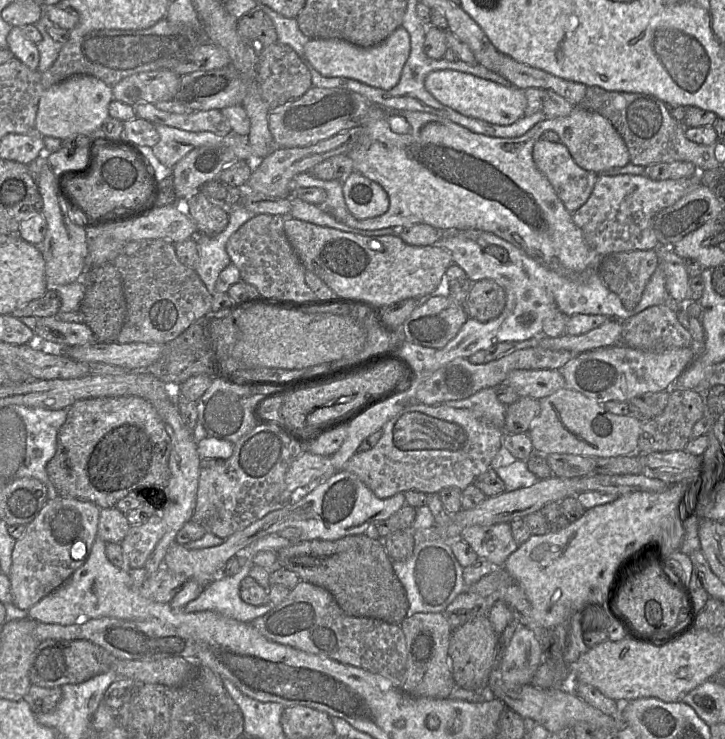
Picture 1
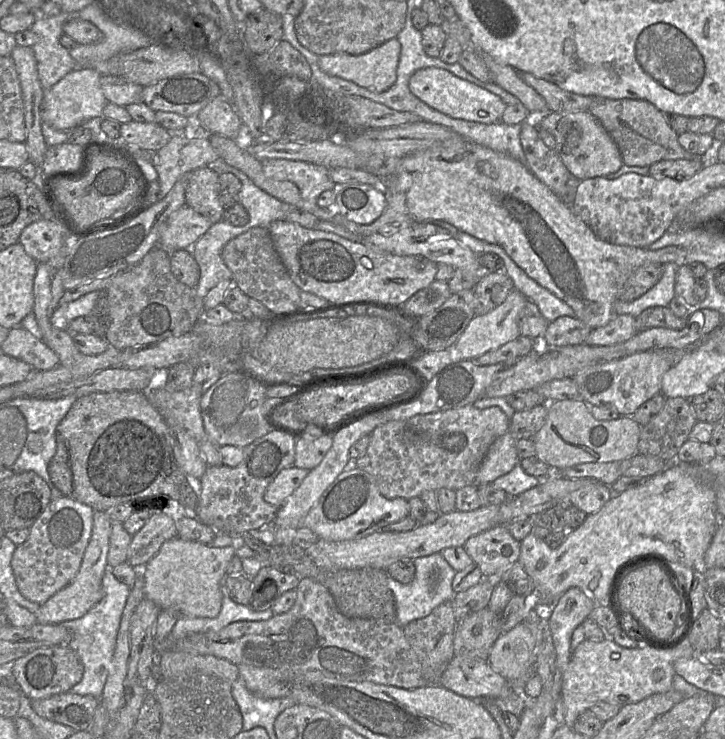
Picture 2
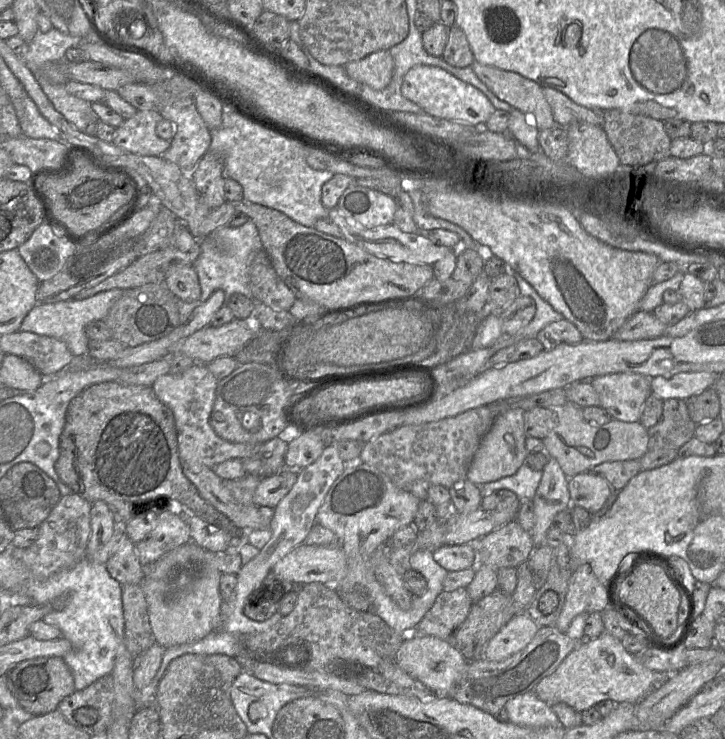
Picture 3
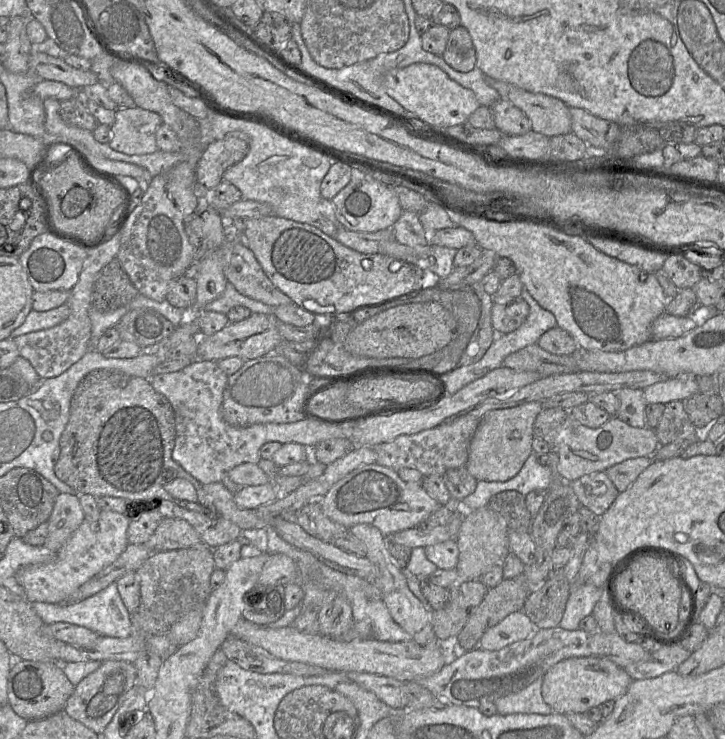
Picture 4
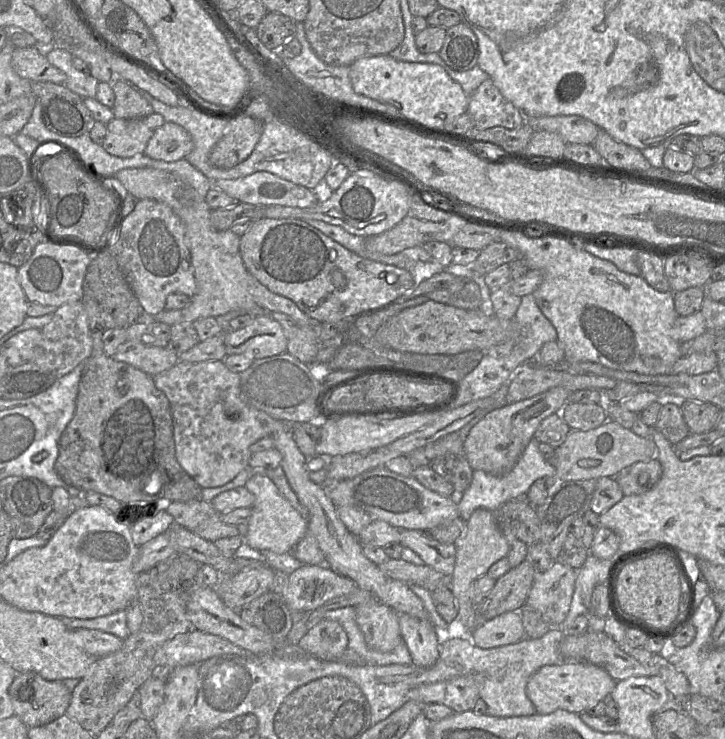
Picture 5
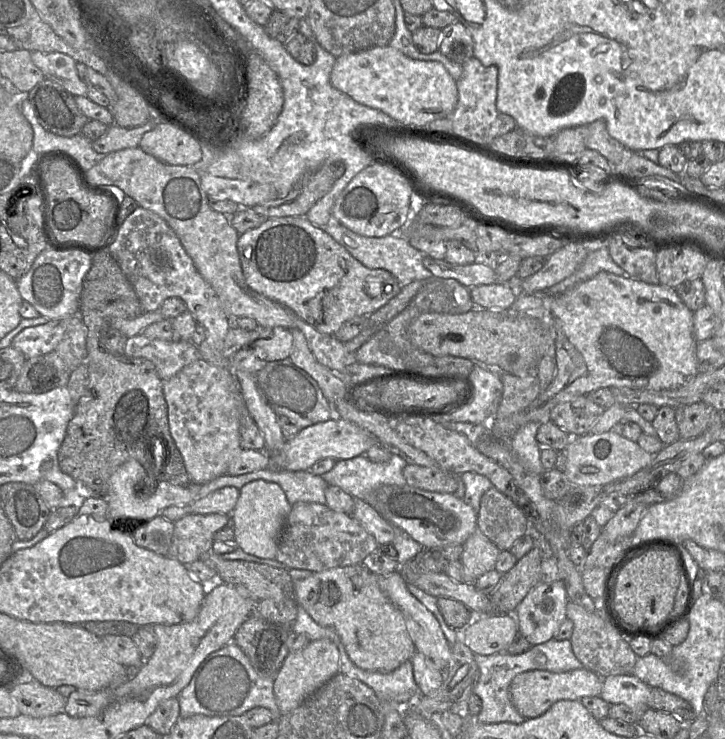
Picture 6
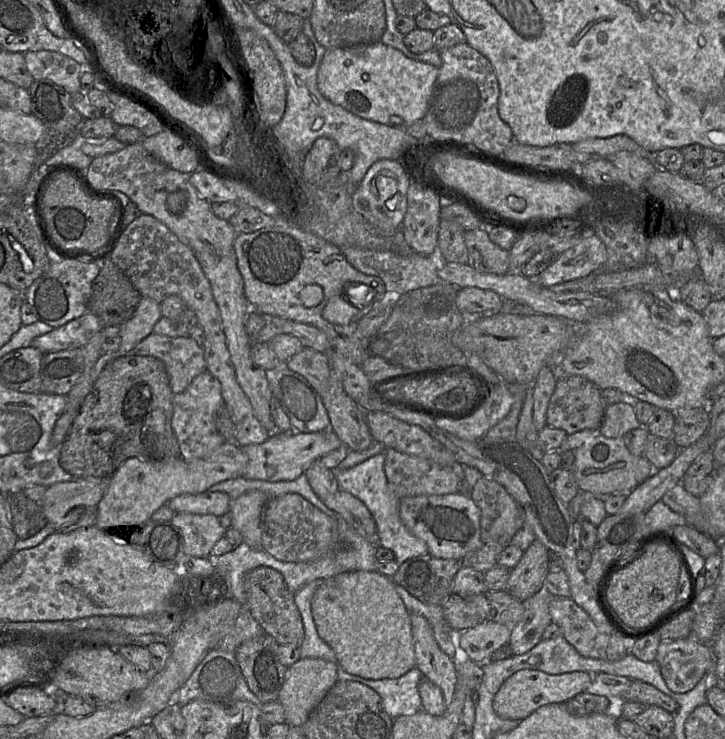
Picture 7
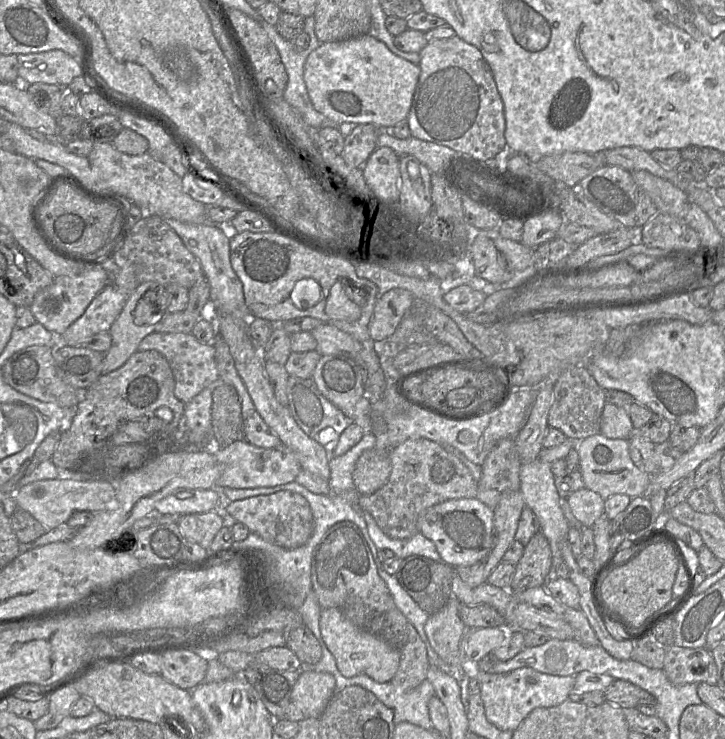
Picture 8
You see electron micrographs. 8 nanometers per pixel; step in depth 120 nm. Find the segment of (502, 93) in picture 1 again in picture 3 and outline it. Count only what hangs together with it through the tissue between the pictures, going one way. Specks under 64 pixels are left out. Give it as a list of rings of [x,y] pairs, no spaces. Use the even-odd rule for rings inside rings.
[[[417,65],[403,77],[401,94],[433,117],[484,128],[496,108],[477,88],[437,66]]]

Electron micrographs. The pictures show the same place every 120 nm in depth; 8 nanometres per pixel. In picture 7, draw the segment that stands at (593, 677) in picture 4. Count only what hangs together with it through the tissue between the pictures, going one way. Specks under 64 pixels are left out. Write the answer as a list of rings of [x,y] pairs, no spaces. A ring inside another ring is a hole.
[[[523,669],[504,681],[493,699],[493,709],[502,719],[524,720],[540,707],[548,704],[566,703],[585,692],[593,675],[587,672],[570,672],[550,675],[539,670]]]

